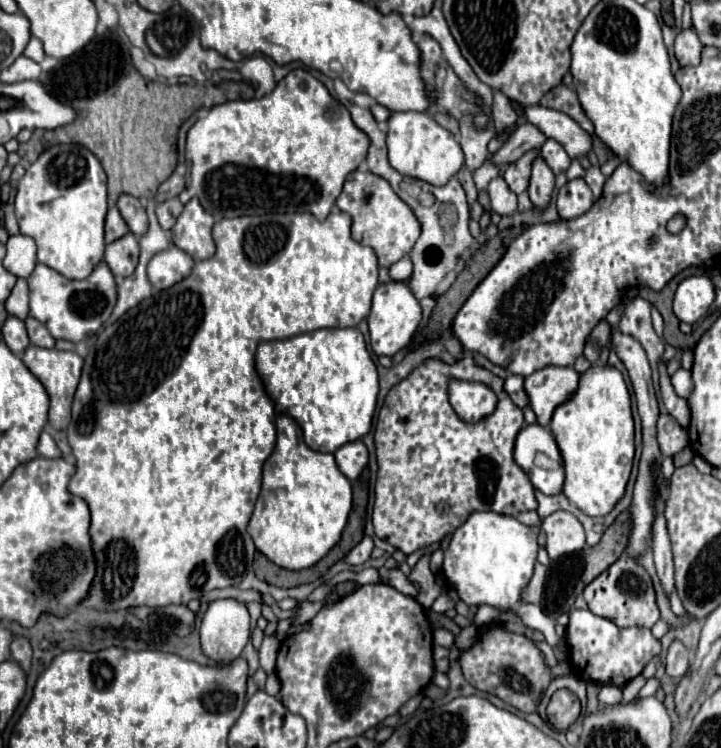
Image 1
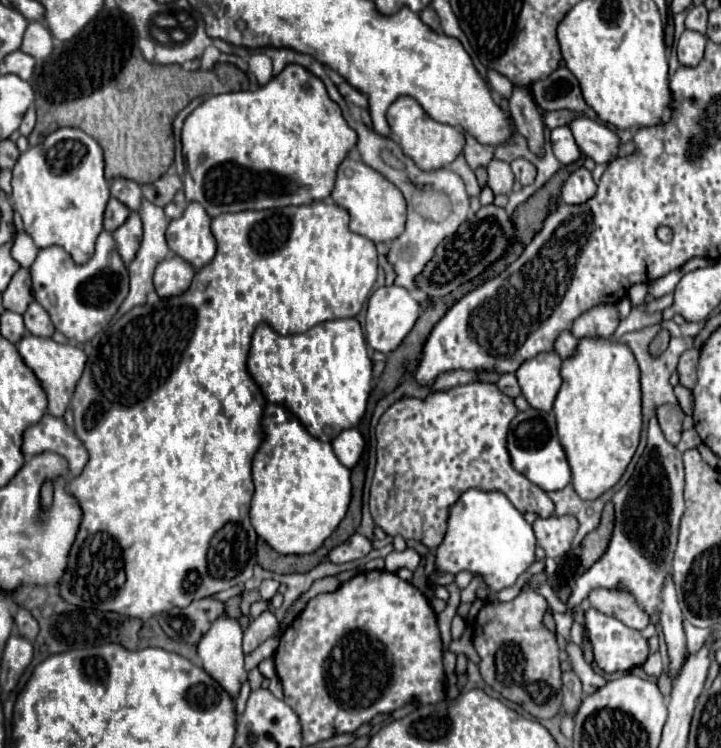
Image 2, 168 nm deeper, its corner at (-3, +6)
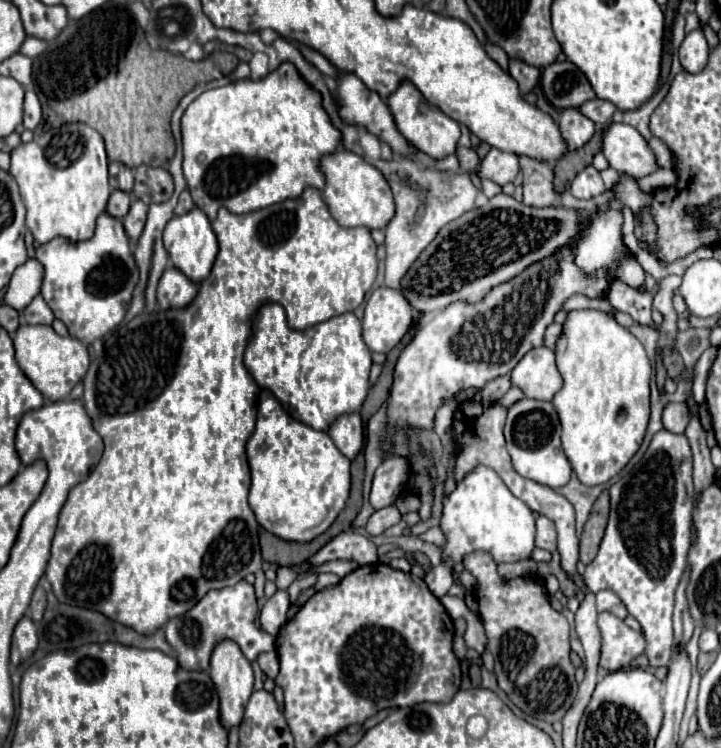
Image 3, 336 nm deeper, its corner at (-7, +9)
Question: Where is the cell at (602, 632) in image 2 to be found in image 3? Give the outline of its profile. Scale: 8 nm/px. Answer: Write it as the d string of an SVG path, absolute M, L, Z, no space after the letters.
M600 612L598 628L602 634L602 654L600 654L602 668L616 672L628 668L636 656L644 654L646 640L642 632L632 630L618 616L610 612Z

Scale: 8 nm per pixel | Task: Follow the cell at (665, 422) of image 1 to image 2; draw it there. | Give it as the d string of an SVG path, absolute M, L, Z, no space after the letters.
M662 405L656 411L656 419L660 423L660 429L664 433L664 437L678 445L680 435L682 435L682 421L684 421L684 411L680 409L680 405Z

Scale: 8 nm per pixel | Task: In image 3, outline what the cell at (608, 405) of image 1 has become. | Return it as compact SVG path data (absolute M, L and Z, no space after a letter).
M574 310L568 314L566 322L564 322L564 330L562 330L562 336L558 338L556 342L556 364L558 364L558 370L564 378L564 386L560 388L560 392L554 396L552 404L554 408L558 410L558 416L560 416L560 424L562 424L562 448L572 464L572 470L576 472L578 480L584 484L584 486L598 486L598 484L606 484L610 478L618 476L620 470L630 462L630 458L638 452L640 444L642 444L642 438L644 438L644 432L646 432L646 426L648 426L648 416L650 416L650 374L652 374L652 366L650 366L650 360L646 358L646 352L644 352L644 346L636 340L636 336L632 336L626 328L622 328L614 316L606 314L606 312L598 312L598 310Z

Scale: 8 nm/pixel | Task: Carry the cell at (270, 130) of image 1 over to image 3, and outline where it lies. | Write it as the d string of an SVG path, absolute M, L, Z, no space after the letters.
M290 62L280 64L274 72L260 80L240 80L222 88L206 90L186 108L182 116L184 178L192 200L210 220L214 220L222 206L230 212L244 214L288 198L298 198L306 186L324 190L326 176L320 168L320 160L322 156L334 154L340 142L342 134L322 108L320 92L314 92L314 88L298 76L298 68Z

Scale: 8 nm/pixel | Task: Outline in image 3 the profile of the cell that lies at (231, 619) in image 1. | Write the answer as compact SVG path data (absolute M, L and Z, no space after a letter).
M220 640L214 646L214 652L212 652L212 658L210 658L210 670L208 672L210 672L212 680L214 680L218 696L220 696L220 720L222 720L224 728L238 726L242 722L244 708L246 708L248 698L252 694L252 684L254 684L252 662L246 660L246 656L238 648L238 644L234 644L234 640Z

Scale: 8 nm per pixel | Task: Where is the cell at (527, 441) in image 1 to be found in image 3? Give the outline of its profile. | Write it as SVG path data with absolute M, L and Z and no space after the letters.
M530 398L518 400L514 406L508 408L504 436L506 436L506 448L512 456L514 470L520 476L536 480L550 488L560 488L568 484L572 468L560 446L560 420L552 402L540 402Z

